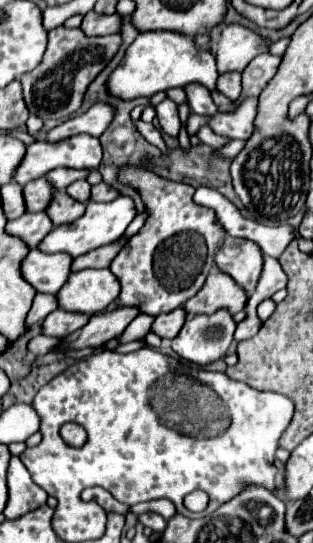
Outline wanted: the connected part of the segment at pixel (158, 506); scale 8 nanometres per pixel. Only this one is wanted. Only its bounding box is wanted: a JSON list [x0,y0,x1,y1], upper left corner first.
[129,500,177,520]

